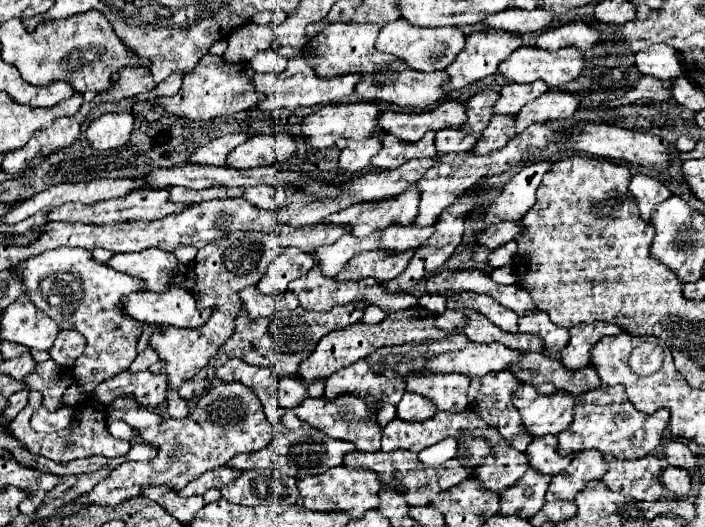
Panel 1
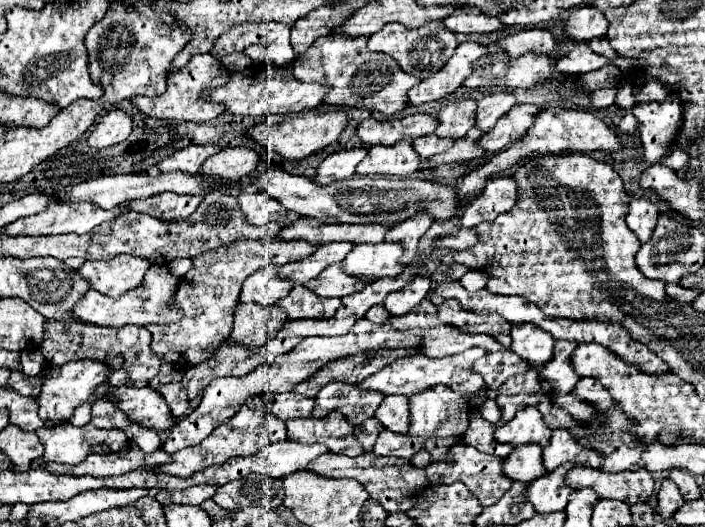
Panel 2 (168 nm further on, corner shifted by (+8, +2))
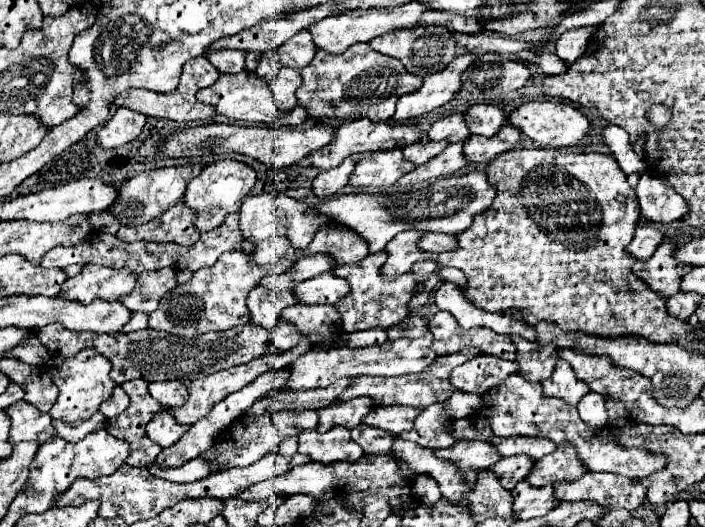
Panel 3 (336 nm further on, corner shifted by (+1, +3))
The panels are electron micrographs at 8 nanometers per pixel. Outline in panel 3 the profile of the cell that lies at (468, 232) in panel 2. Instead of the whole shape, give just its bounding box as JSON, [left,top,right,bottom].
[420,233,456,253]

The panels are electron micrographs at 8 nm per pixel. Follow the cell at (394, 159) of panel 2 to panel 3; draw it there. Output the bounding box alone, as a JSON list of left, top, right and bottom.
[350,149,414,191]

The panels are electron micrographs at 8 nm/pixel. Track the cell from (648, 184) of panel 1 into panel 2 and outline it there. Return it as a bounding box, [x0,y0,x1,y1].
[627,196,659,242]

